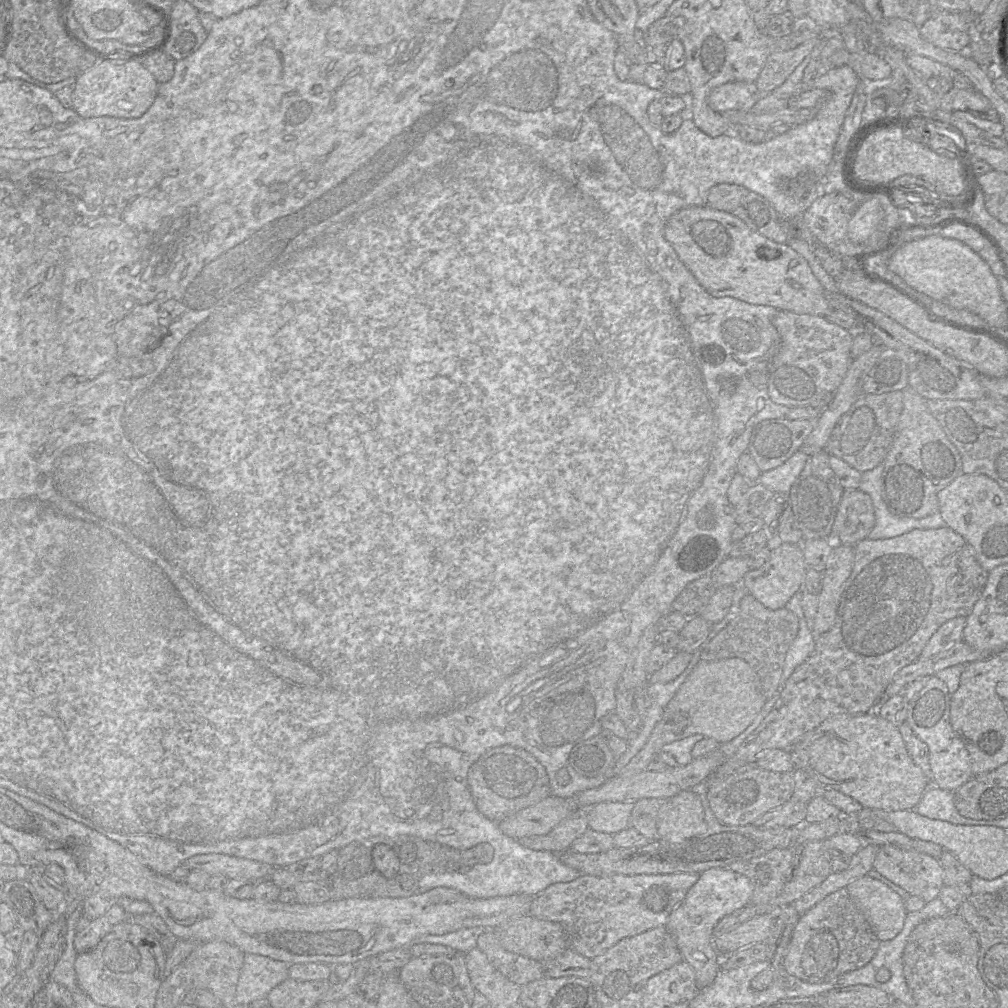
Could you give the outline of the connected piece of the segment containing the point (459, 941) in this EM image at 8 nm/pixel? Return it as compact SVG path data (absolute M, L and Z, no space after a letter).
M477 926L462 928L442 935L424 935L412 940L411 945L422 943L441 944L459 953L466 954L477 947L478 937L486 930L483 926Z

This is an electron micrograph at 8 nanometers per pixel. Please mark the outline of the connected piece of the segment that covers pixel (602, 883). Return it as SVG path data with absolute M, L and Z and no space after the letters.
M700 873L581 875L572 882L553 884L533 897L529 915L561 924L568 937L568 947L592 960L624 938L666 926L670 914L699 877Z

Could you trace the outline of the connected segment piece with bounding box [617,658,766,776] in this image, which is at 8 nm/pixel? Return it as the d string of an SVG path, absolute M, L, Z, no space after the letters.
M739 658L699 661L666 706L661 719L653 728L643 748L617 774L620 776L631 776L646 770L650 760L661 752L661 748L664 745L691 735L703 735L716 740L719 744L729 742L752 723L765 702L766 699L761 691L757 674L746 661Z

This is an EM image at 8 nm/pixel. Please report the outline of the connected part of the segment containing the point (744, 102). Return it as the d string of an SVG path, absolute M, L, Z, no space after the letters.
M731 81L719 85L710 92L707 103L716 112L750 110L762 98L755 82Z

